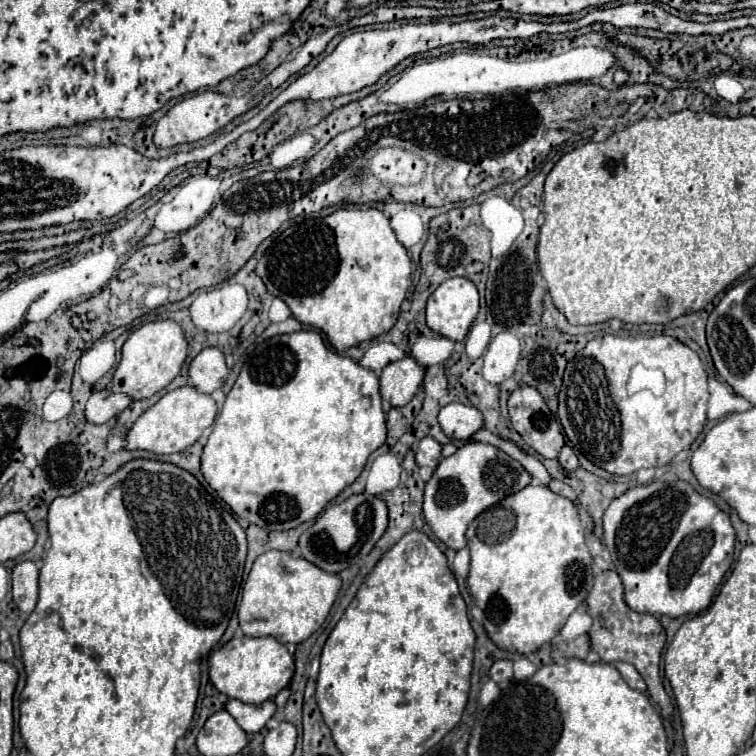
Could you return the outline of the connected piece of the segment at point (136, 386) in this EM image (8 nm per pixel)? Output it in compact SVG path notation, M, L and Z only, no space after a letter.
M156 320L140 326L128 336L122 346L120 364L114 370L112 392L124 392L132 400L144 400L166 388L178 374L186 360L186 338L174 320Z

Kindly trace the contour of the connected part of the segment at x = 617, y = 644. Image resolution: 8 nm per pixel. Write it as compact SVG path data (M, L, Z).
M614 568L600 572L594 578L594 586L590 588L586 596L586 612L592 616L592 628L588 632L590 636L590 650L600 656L602 662L630 662L636 666L636 670L642 674L644 682L648 684L650 698L662 708L662 716L672 720L672 706L670 698L664 690L664 684L658 674L662 648L666 644L666 630L660 624L660 620L652 614L640 614L628 608L622 596L622 580Z

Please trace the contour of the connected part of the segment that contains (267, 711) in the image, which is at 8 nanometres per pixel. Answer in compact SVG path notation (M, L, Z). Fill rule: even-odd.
M228 700L226 710L234 716L234 720L248 734L254 734L254 732L260 732L266 726L266 722L274 716L276 704L274 704L274 700L266 700L264 704L258 704L258 706L246 704L246 702L240 702L240 700Z

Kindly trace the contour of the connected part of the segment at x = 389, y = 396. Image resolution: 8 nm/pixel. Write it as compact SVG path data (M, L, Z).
M404 356L398 362L388 364L380 374L380 396L388 400L392 406L404 406L412 400L418 386L422 384L424 368L412 360L412 356Z

